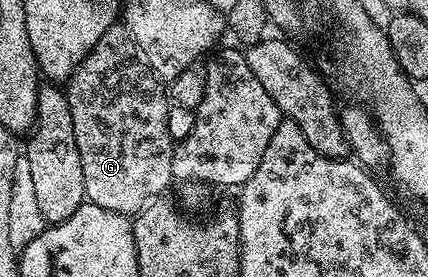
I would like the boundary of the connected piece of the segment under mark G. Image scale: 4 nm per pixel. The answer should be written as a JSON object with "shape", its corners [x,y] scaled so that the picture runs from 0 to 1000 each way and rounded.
{"shape":[[[285,87],[250,105],[245,130],[217,159],[217,188],[189,217],[154,300],[161,404],[171,404],[171,491],[189,563],[189,635],[199,635],[201,726],[227,736],[227,751],[313,780],[327,773],[348,729],[364,726],[390,668],[402,668],[404,505],[395,491],[395,365],[371,310],[379,310],[374,285],[353,264]]]}

